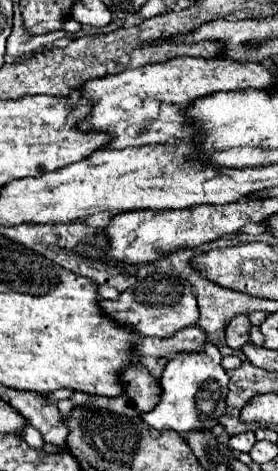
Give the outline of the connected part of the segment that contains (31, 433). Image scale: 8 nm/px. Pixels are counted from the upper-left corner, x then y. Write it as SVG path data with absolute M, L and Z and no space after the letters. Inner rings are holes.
M24 422L24 430L22 430L22 438L32 446L32 448L42 448L42 436L40 436L40 432L32 426L32 424L28 424L28 422Z

